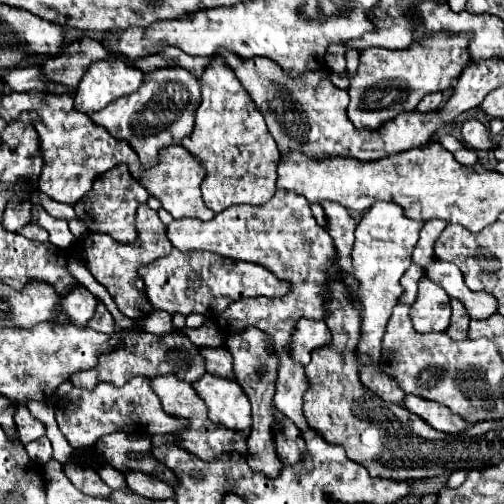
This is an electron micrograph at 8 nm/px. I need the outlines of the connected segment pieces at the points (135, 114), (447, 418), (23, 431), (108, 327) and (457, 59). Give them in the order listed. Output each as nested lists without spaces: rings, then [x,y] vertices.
[[[174,67],[158,69],[144,75],[142,87],[126,97],[118,97],[106,109],[92,113],[90,119],[96,125],[102,125],[112,137],[130,141],[132,149],[140,155],[144,167],[154,165],[158,151],[162,147],[178,145],[186,135],[192,133],[196,109],[200,105],[200,85],[198,79],[184,73],[184,79],[176,79]]]
[[[406,397],[404,407],[422,417],[430,427],[444,433],[458,433],[468,427],[462,417],[454,415],[450,409],[446,409],[446,405],[438,405],[436,401],[426,401],[422,397]]]
[[[22,405],[16,407],[14,423],[18,425],[18,433],[20,433],[20,439],[24,443],[30,443],[30,441],[34,441],[34,439],[44,435],[44,425],[38,419],[34,419],[30,415],[30,411],[26,407],[22,407]]]
[[[98,303],[96,315],[94,315],[92,321],[88,323],[88,327],[96,329],[96,331],[102,331],[102,333],[112,333],[112,331],[114,331],[114,319],[112,319],[112,315],[108,313],[108,309]]]
[[[438,33],[422,43],[410,45],[410,49],[378,49],[370,47],[360,53],[360,67],[350,75],[350,105],[348,117],[358,129],[380,129],[386,121],[392,121],[400,113],[414,111],[420,99],[434,91],[444,91],[466,67],[468,37]]]

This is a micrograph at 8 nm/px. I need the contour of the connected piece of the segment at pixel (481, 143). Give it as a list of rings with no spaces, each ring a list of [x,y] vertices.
[[[470,119],[466,121],[466,127],[462,127],[462,137],[464,141],[472,147],[472,149],[484,149],[484,151],[492,151],[496,147],[496,143],[492,141],[492,135],[488,131],[488,127],[484,123],[480,123],[478,119]]]

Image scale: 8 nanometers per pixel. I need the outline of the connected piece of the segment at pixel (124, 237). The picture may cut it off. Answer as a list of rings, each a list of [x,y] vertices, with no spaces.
[[[126,173],[112,178],[109,189],[102,189],[104,183],[106,183],[106,179],[98,179],[94,189],[86,197],[82,197],[82,201],[78,201],[74,205],[74,211],[76,211],[78,219],[82,219],[90,231],[110,233],[110,237],[114,237],[118,243],[132,243],[136,239],[136,229],[134,229],[136,209],[140,203],[148,201],[150,193],[138,180],[133,179],[132,176],[129,177],[129,174]]]

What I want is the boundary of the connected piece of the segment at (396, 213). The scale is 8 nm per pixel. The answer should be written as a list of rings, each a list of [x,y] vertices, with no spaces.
[[[374,203],[368,211],[364,211],[362,219],[356,227],[356,243],[352,249],[352,271],[360,281],[358,297],[362,303],[362,337],[356,345],[358,361],[370,363],[380,359],[382,337],[386,331],[388,317],[392,315],[398,297],[402,295],[400,277],[412,263],[412,249],[418,241],[418,233],[422,229],[422,221],[412,221],[404,215],[404,209],[390,203]]]

